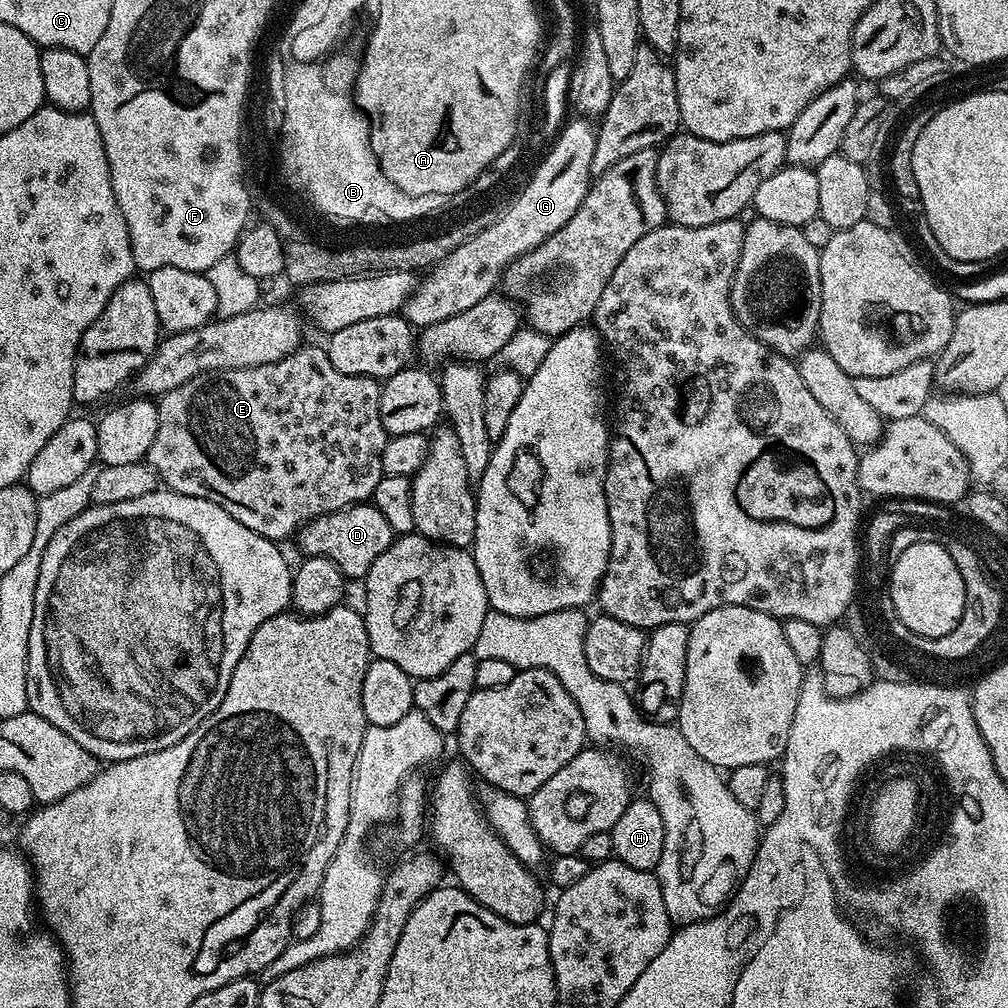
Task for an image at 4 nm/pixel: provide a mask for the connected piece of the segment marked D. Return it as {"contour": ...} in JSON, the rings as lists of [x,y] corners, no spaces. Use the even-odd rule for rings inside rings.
{"contour":[[[372,503],[354,504],[350,508],[343,508],[325,516],[319,516],[304,525],[298,533],[300,548],[305,557],[325,556],[330,562],[338,566],[340,573],[349,581],[363,581],[364,576],[374,566],[374,558],[382,554],[392,544],[394,533],[390,522],[386,522],[382,510],[378,510]]]}

